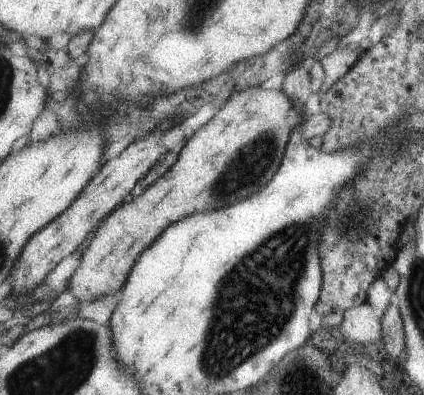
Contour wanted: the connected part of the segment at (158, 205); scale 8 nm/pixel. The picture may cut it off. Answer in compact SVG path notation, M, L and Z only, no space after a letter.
M253 86L231 94L209 121L183 144L175 163L157 181L142 190L139 195L119 204L117 209L111 211L111 215L91 232L90 240L82 250L80 262L68 277L68 293L79 305L83 302L94 302L99 298L108 298L121 289L139 253L155 241L167 226L192 213L222 208L257 193L273 177L280 164L288 135L292 127L301 120L305 121L305 114L294 107L282 90Z

